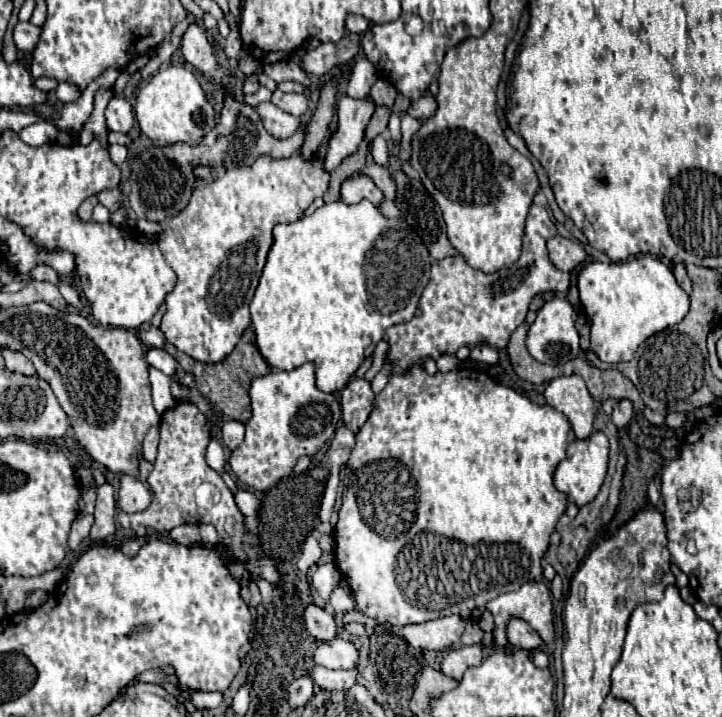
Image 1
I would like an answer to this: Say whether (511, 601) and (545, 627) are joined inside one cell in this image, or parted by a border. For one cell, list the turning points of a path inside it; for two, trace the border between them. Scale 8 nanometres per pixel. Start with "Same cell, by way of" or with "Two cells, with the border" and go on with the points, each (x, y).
Same cell, by way of (527, 599)

